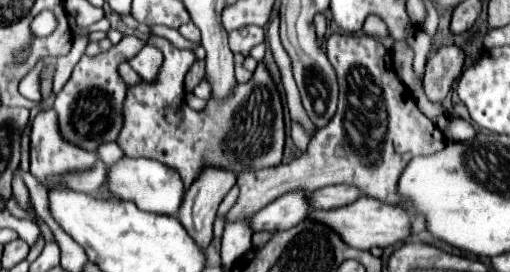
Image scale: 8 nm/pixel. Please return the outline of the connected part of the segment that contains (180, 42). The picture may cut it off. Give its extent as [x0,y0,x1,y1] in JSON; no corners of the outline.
[151,25,201,50]

